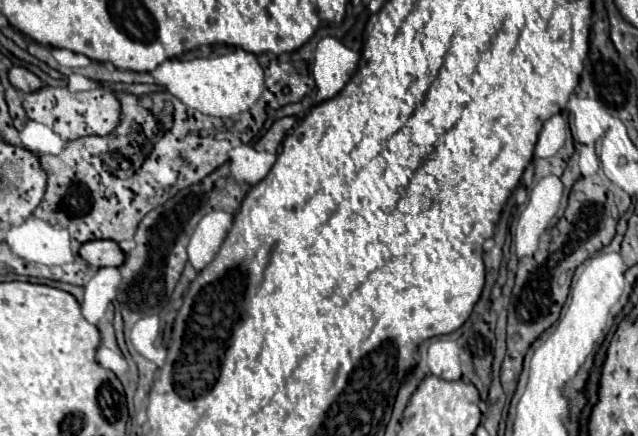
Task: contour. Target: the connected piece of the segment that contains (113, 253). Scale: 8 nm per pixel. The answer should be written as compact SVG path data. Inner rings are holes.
M114 240L86 242L80 248L80 258L84 258L94 268L122 266L124 264L124 252L120 250L120 246Z

